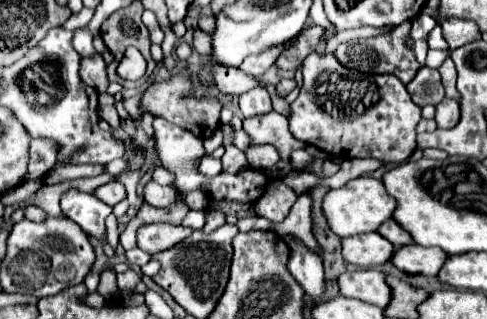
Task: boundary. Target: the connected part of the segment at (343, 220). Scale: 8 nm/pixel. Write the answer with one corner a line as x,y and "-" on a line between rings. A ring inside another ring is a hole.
360,176
350,180
346,186
338,190
330,190
324,198
324,216
328,218
330,228
340,236
356,236
364,232
376,232
382,222
392,218
396,210
396,200
386,192
382,180
370,178
370,176

